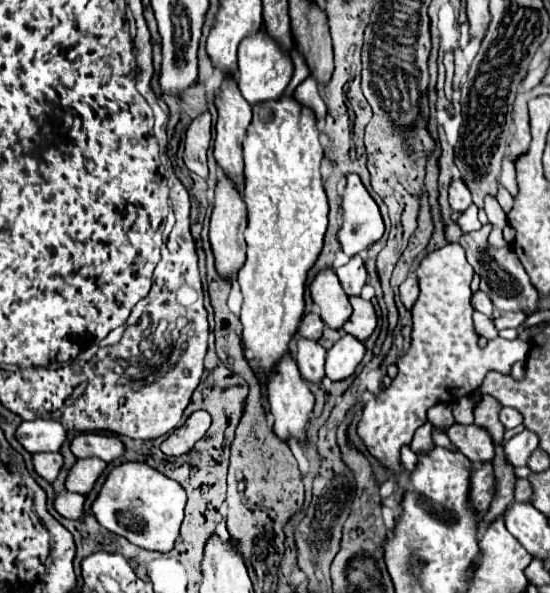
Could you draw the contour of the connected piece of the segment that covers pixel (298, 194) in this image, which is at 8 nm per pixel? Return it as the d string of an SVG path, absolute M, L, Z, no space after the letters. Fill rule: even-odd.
M279 97L277 101L263 101L253 105L253 119L247 127L243 141L243 159L245 159L245 189L243 199L249 209L249 225L245 229L247 239L247 261L239 269L239 285L243 293L243 341L249 351L253 351L253 363L259 369L259 375L267 379L275 363L289 353L289 341L299 327L303 317L305 301L305 279L307 271L313 267L315 259L323 247L323 235L327 231L327 195L323 189L321 161L323 145L319 141L321 131L317 129L315 113L301 103L295 103L295 97Z

